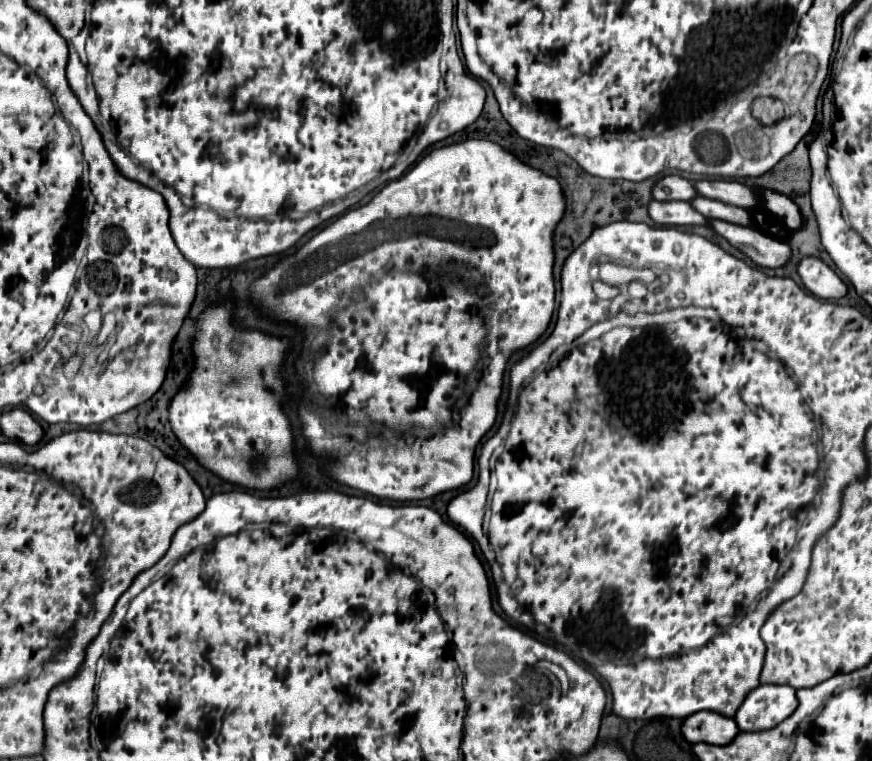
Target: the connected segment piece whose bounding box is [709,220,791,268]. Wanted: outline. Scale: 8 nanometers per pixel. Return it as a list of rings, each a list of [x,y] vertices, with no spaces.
[[[709,220],[709,226],[735,248],[739,248],[745,256],[749,256],[757,266],[779,268],[791,254],[787,242],[763,236],[751,226],[739,226],[725,220]]]

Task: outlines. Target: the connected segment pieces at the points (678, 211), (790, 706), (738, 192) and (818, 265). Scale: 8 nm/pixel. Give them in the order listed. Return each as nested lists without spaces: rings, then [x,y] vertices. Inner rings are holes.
[[[649,202],[649,216],[655,224],[661,226],[693,226],[707,224],[707,218],[701,216],[687,202]]]
[[[759,684],[753,688],[743,700],[739,712],[735,714],[735,722],[741,730],[767,730],[777,726],[797,708],[795,688],[791,686],[773,686]]]
[[[697,180],[693,184],[701,196],[721,200],[725,204],[733,204],[739,208],[751,208],[759,202],[753,194],[753,188],[737,180]]]
[[[805,256],[799,262],[797,272],[805,288],[821,300],[835,300],[845,296],[847,292],[847,286],[843,284],[843,280],[821,258]]]

